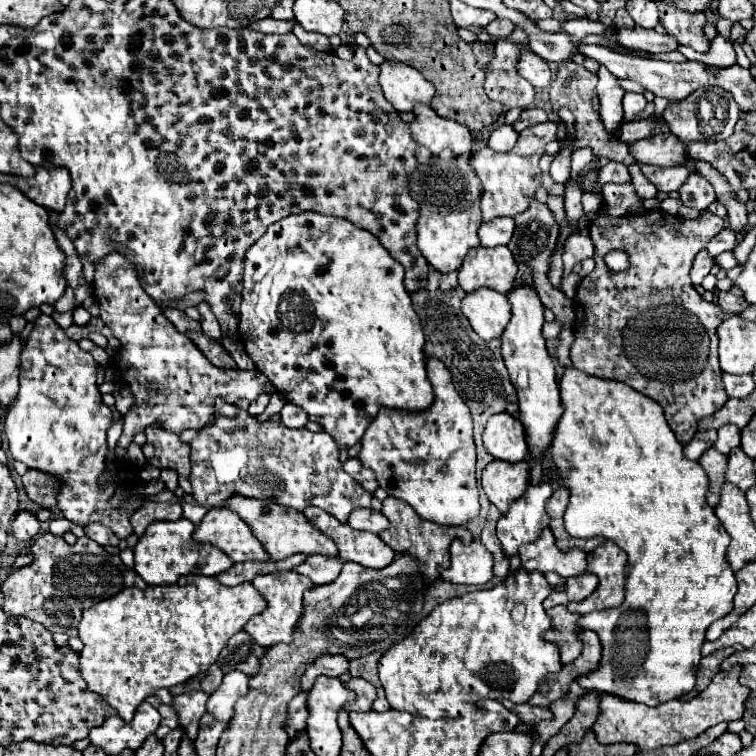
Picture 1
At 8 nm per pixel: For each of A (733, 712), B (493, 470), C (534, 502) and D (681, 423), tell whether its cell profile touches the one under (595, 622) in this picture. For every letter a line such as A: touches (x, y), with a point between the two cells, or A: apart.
A: touches (638, 701)
B: apart
C: touches (553, 479)
D: touches (639, 393)

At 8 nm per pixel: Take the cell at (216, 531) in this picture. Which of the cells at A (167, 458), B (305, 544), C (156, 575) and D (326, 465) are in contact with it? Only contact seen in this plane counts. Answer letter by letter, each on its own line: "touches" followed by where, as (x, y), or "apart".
A: apart
B: touches (249, 529)
C: touches (211, 545)
D: touches (216, 508)

